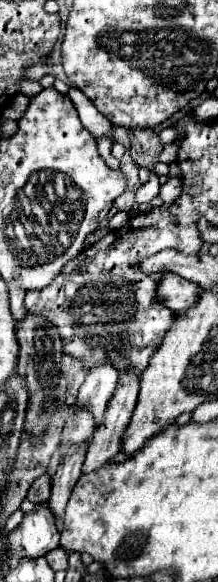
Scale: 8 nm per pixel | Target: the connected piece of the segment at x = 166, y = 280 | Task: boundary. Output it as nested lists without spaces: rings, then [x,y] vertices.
[[[164,274],[158,280],[158,302],[166,308],[174,310],[174,314],[182,314],[184,310],[196,306],[198,302],[198,284],[178,278],[176,274]]]

